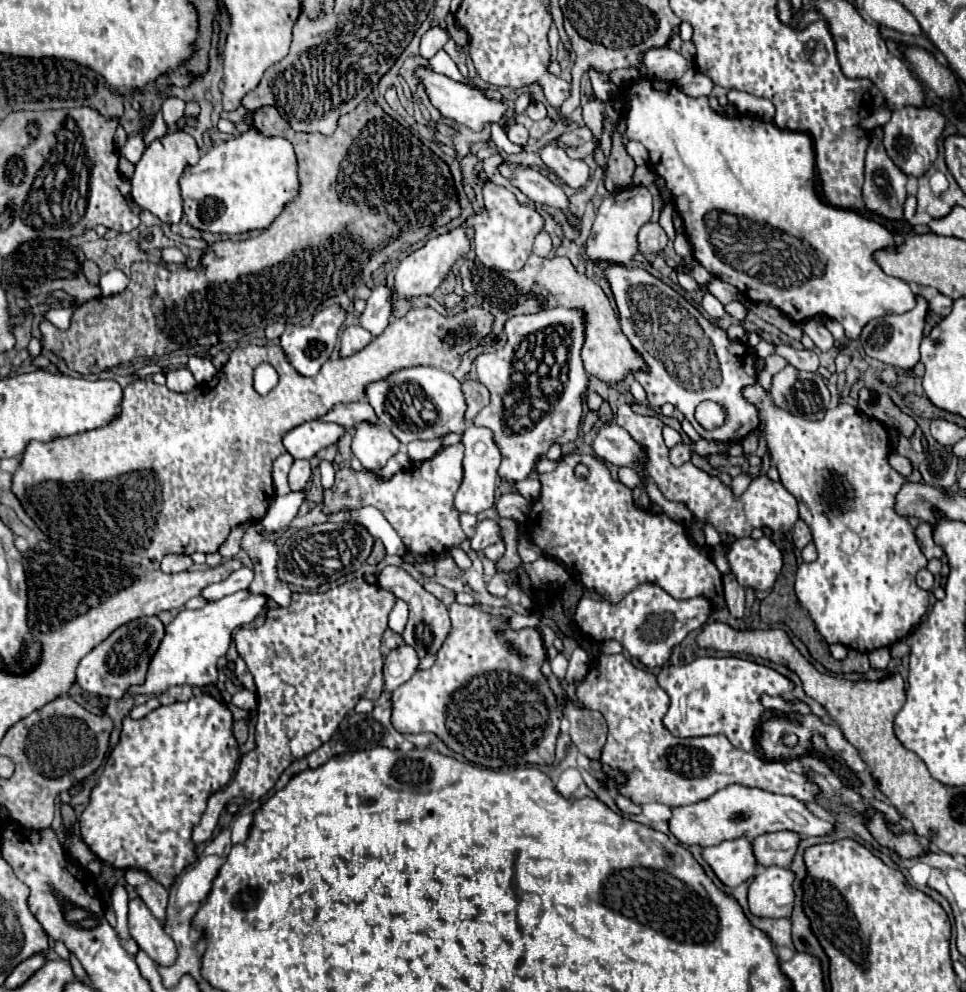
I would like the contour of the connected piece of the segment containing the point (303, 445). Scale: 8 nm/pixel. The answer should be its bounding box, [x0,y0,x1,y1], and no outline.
[282,420,344,460]

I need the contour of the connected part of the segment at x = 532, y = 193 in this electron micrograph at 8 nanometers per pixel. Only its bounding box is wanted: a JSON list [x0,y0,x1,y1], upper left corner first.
[498,162,568,210]

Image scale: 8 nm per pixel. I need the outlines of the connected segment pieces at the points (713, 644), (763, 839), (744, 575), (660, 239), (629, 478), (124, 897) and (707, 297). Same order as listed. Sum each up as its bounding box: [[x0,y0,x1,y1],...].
[[696,622,737,654],[752,832,800,866],[728,536,782,590],[638,222,668,254],[618,468,640,488],[112,884,138,956],[702,292,724,318]]

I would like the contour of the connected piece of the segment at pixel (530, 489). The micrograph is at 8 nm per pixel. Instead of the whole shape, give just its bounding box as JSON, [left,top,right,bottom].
[512,480,538,502]

